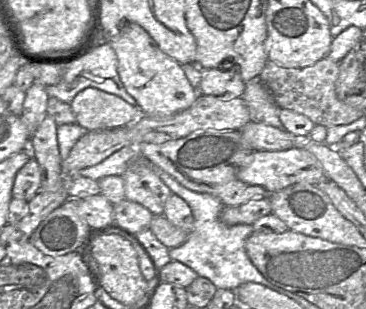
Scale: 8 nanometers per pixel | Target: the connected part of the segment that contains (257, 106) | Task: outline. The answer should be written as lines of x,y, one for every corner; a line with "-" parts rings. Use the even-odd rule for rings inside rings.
259,78
246,82
241,97
248,108
252,121
283,128
279,119
280,107
275,103
270,91

